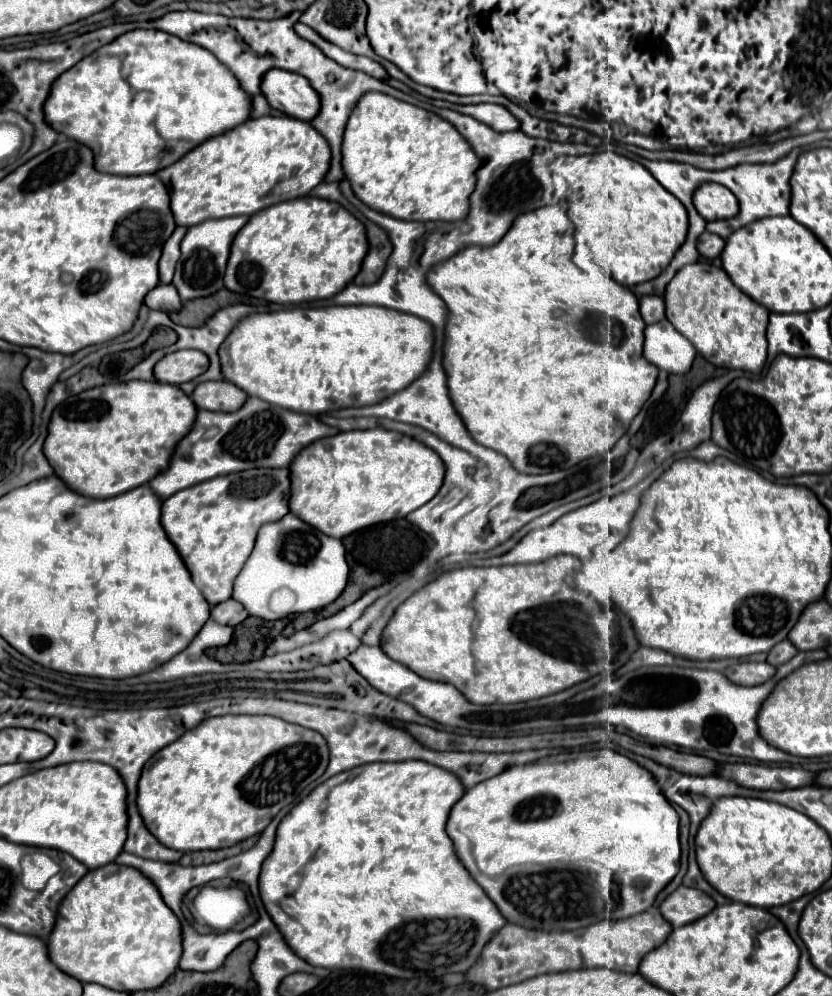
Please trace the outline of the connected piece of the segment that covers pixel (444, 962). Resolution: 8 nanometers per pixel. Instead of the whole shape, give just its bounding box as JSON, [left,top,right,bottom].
[260,760,506,980]

